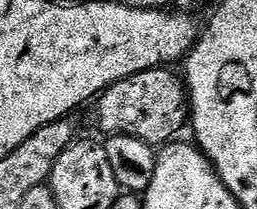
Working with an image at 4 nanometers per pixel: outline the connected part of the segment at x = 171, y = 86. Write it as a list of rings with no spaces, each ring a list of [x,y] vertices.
[[[168,67],[142,71],[104,90],[94,101],[97,127],[104,135],[130,135],[153,147],[169,144],[175,138],[172,136],[190,121],[188,86],[179,72],[172,72],[176,71]]]

